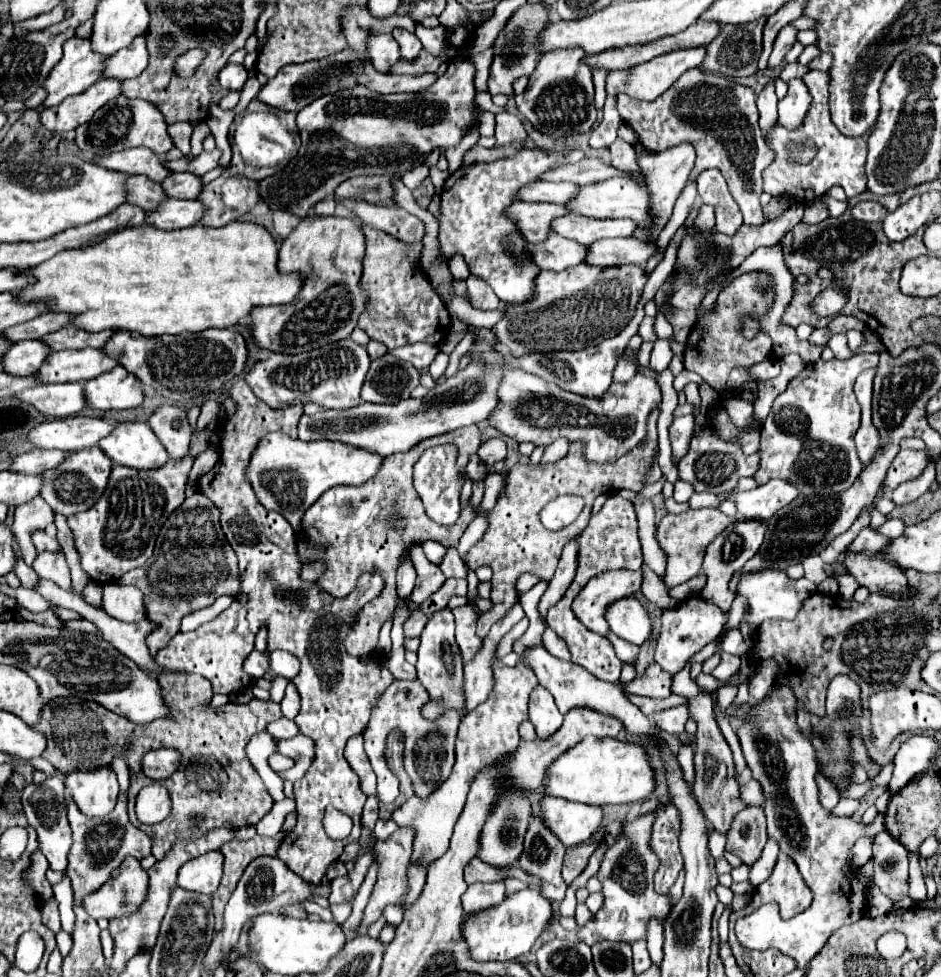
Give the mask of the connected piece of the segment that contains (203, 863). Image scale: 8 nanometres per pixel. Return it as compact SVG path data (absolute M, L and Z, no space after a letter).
M218 851L204 853L186 861L178 871L178 887L186 891L196 891L212 895L218 889L222 877L222 855Z

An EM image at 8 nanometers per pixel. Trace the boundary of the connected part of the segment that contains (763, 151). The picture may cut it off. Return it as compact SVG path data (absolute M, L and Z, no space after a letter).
M690 69L664 91L656 101L638 101L620 93L618 113L622 121L634 129L638 141L650 153L666 151L674 145L688 143L696 151L696 161L690 171L690 181L706 169L720 169L730 195L738 203L746 225L762 225L762 169L774 161L774 153L766 145L758 127L756 93L752 87L738 85L722 75L712 75L704 69Z

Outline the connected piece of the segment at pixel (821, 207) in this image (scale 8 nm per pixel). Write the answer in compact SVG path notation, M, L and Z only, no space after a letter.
M814 201L814 203L808 203L808 205L806 205L806 213L804 213L804 219L802 219L802 221L806 221L806 223L820 223L820 221L824 221L826 217L830 217L826 203Z

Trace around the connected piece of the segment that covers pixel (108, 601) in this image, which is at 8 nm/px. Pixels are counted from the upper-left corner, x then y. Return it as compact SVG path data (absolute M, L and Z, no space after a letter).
M106 583L104 595L102 595L102 607L110 617L116 617L126 623L146 619L146 609L142 605L142 593L140 589L134 589L132 585Z

